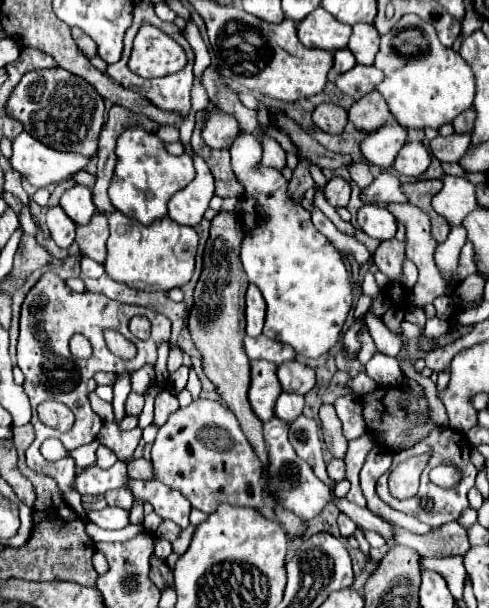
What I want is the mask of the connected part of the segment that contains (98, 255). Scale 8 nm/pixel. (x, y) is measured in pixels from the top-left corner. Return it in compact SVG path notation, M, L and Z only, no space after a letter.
M95 212L85 228L77 228L77 244L81 252L95 262L105 262L107 238L109 238L109 226L107 216L103 212Z

